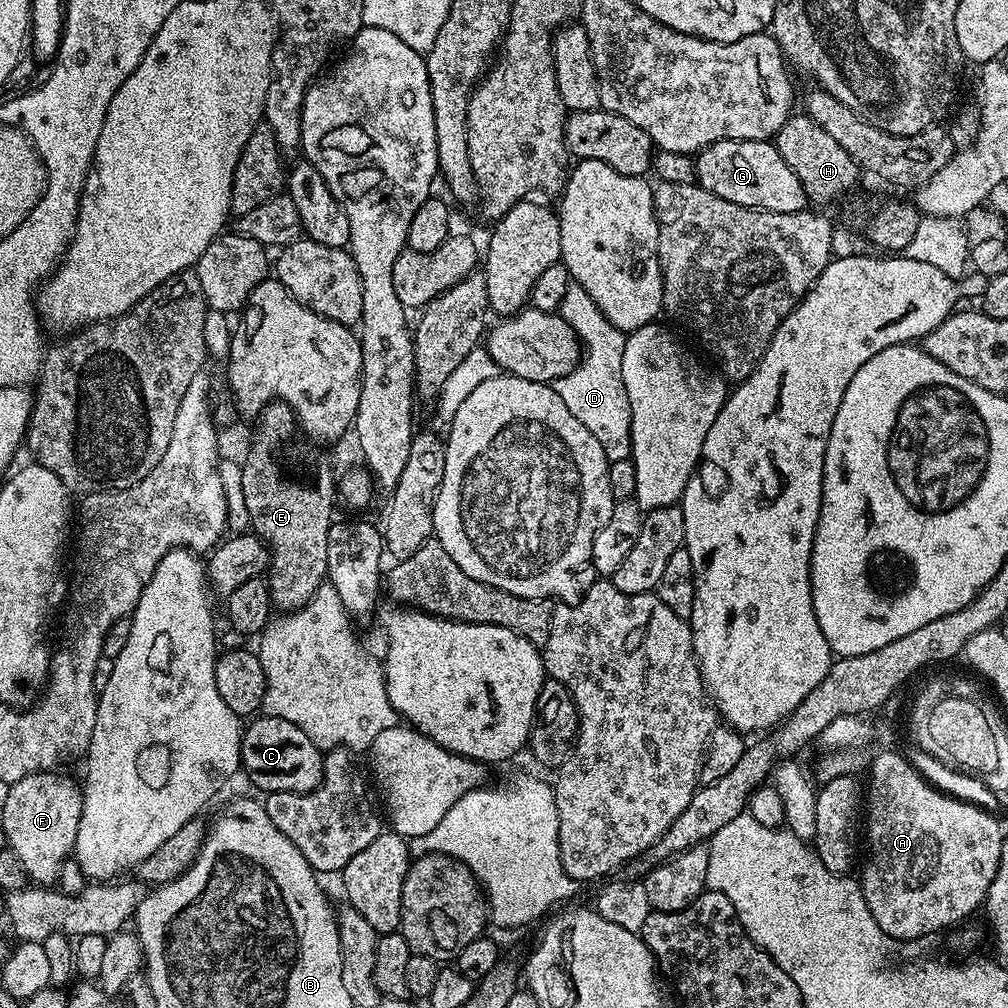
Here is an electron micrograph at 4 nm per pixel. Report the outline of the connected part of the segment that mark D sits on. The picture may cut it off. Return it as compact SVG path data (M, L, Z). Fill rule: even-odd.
M575 282L569 284L558 314L575 330L582 345L582 355L577 368L552 381L552 389L562 402L566 402L570 414L574 414L574 418L578 418L578 422L582 422L582 426L586 426L586 430L602 442L602 450L609 462L629 459L632 455L632 415L626 386L622 382L625 333L608 321L606 314L598 310L594 298L590 298L590 294L586 294L586 290Z

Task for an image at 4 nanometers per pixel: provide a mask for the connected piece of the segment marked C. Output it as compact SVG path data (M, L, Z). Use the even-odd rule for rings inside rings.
M257 715L247 721L240 737L240 763L243 775L248 775L248 780L256 788L261 788L261 793L270 792L309 792L314 790L322 782L326 765L324 765L325 753L294 722L286 722L286 718L277 716Z

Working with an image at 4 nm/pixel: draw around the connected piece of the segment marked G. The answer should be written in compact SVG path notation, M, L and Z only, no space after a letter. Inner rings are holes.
M766 140L714 142L695 153L694 163L696 183L710 190L710 194L726 198L726 202L778 214L794 214L809 207L808 195L806 190L802 190L802 182L798 182L794 170L782 162L782 154L778 154L775 143Z

